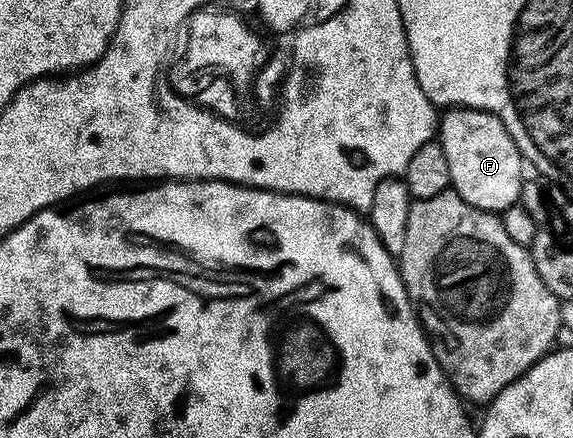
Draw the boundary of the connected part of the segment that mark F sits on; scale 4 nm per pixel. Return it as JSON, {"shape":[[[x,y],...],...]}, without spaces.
{"shape":[[[452,106],[450,110],[441,119],[441,142],[449,161],[451,187],[455,194],[482,211],[501,213],[506,207],[516,206],[519,190],[525,182],[525,160],[505,125],[498,115],[490,115],[475,107]]]}

